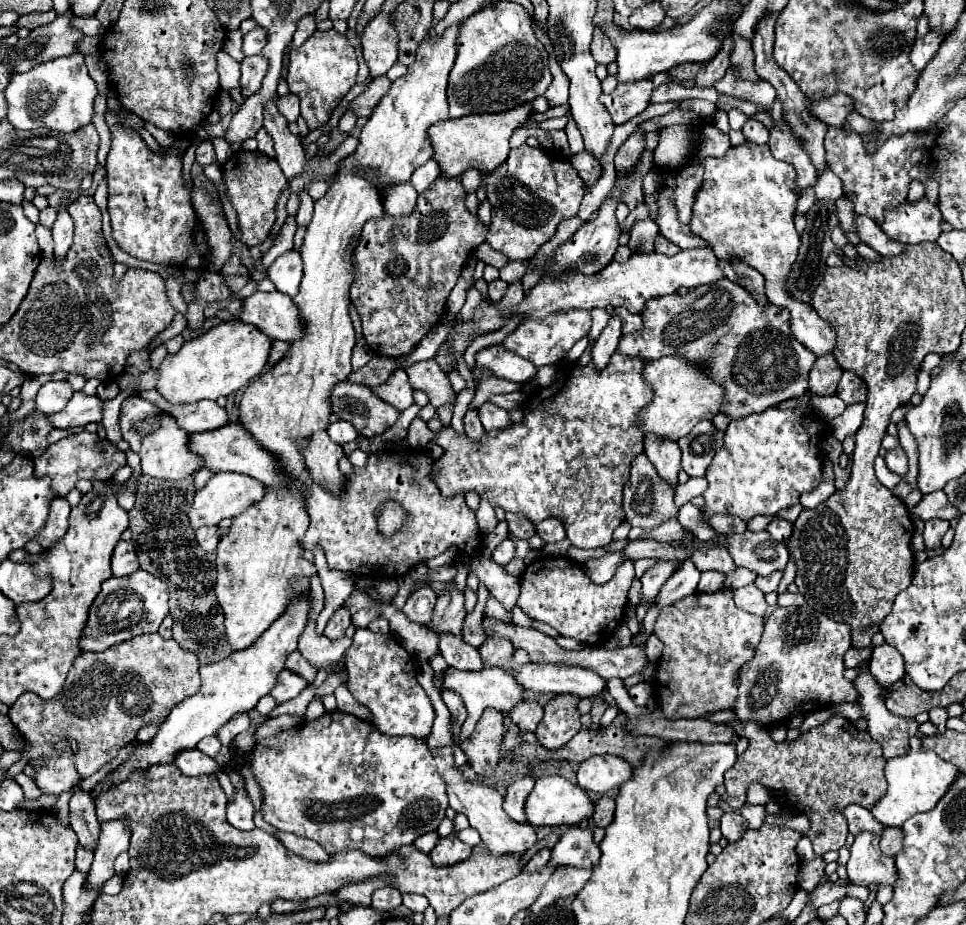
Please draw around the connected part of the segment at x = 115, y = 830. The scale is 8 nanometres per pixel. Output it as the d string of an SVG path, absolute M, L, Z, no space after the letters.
M104 821L100 823L100 829L102 829L102 837L98 839L98 845L94 849L94 863L90 867L90 873L88 873L88 885L90 887L96 887L96 889L102 889L104 881L110 879L114 875L114 859L122 853L122 851L128 851L128 839L130 839L130 829L126 829L124 825L126 821Z

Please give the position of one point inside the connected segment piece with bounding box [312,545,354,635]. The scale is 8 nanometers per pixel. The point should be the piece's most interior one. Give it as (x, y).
(337, 586)

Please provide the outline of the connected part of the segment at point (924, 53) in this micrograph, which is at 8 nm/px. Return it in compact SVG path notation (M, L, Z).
M930 29L922 39L918 39L918 41L914 43L912 53L910 53L912 65L914 65L918 71L922 71L922 69L936 57L936 53L938 53L942 41L944 41L942 33L934 33L934 29Z

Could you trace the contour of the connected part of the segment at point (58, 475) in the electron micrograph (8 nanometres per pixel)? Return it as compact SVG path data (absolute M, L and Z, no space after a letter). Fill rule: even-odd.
M72 433L58 443L52 443L42 457L34 459L34 473L36 477L50 477L50 487L58 497L66 497L70 489L76 487L80 479L112 479L114 473L126 465L126 455L112 445L110 441L102 441L96 433Z

